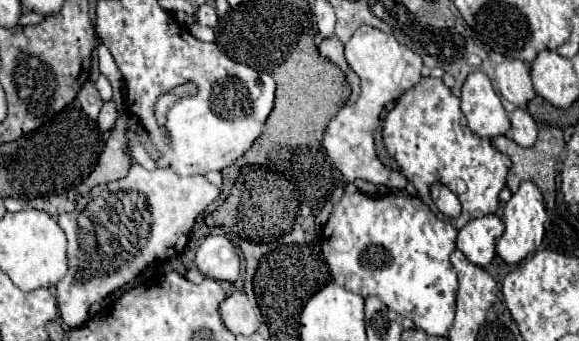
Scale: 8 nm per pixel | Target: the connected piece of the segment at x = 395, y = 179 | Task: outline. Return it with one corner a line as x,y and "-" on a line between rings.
361,25
345,43
345,59
349,67
361,77
361,95
353,105
341,107
339,113
329,121
323,137
325,151
347,181
363,179
375,185
385,185
389,189
405,189
407,177
399,171
387,171
377,159
373,135
385,105
397,101
405,91
419,83
423,61
417,53
413,53
407,45
399,43
393,35
387,35
367,25

